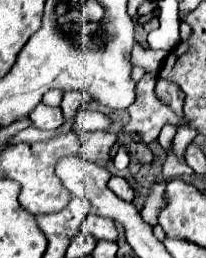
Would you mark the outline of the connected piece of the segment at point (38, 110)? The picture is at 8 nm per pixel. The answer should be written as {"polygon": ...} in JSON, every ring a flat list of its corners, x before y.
{"polygon":[[39,103,29,113,29,119,37,129,55,129,63,123,63,113,61,113,61,107,49,107,45,103]]}

